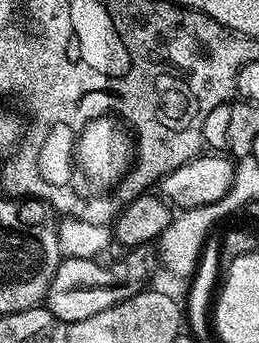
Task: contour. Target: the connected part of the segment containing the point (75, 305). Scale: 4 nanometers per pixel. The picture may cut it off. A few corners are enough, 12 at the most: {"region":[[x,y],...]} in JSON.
{"region":[[130,249],[105,267],[63,258],[44,305],[84,321],[145,288],[154,266]]}

